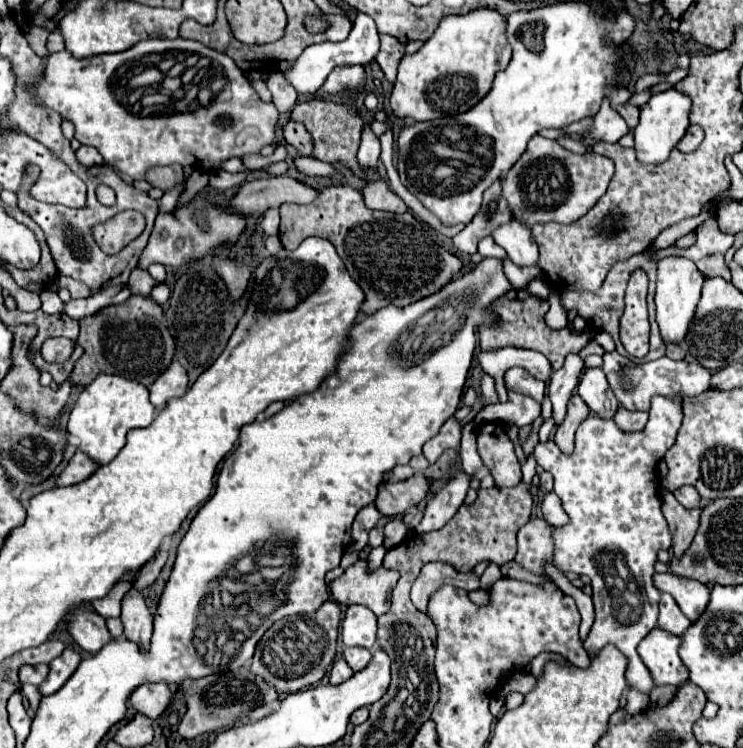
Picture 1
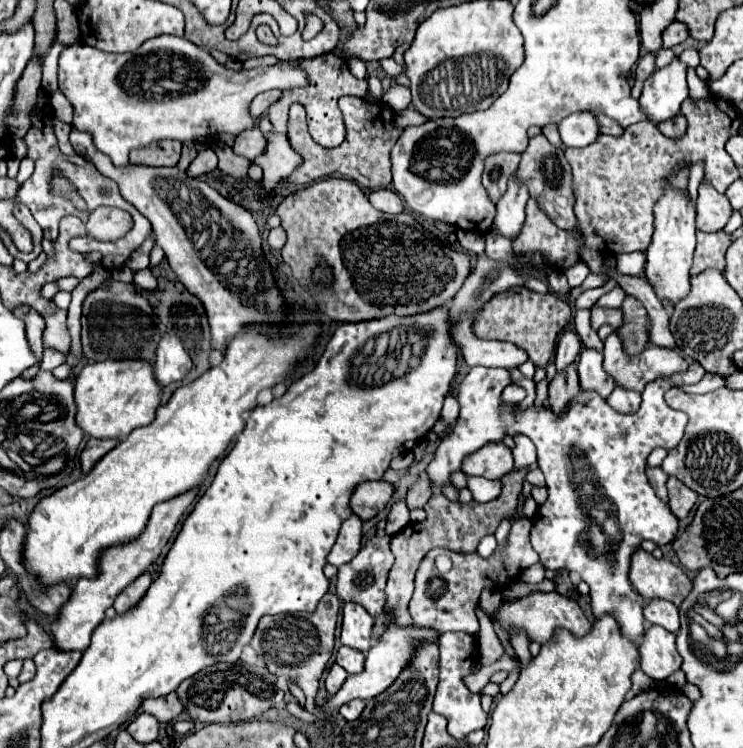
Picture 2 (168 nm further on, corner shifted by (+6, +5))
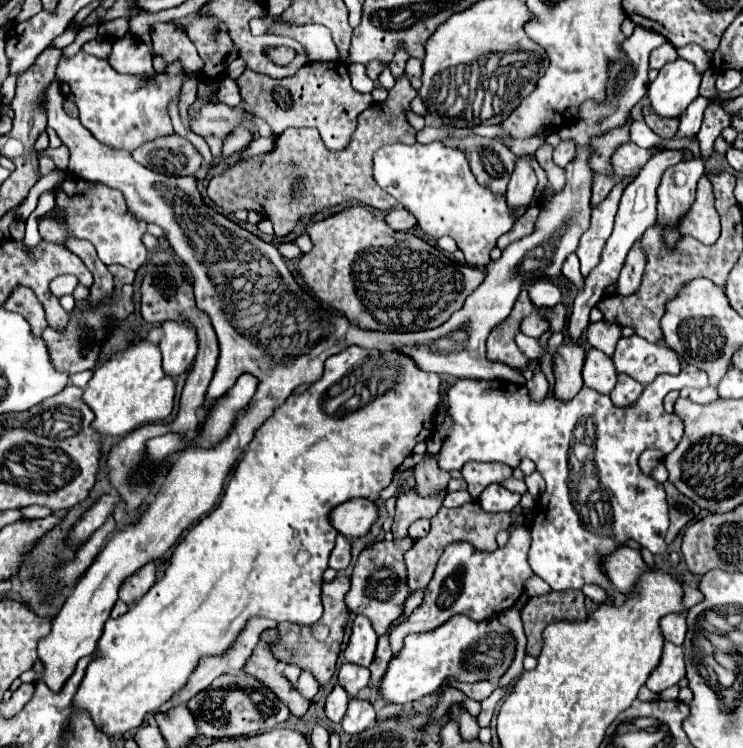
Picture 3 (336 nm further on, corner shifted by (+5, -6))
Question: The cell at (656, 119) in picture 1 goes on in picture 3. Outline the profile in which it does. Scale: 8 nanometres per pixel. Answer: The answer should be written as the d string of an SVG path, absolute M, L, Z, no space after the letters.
M677 58L659 70L659 76L649 84L649 102L653 112L665 118L681 116L687 106L699 96L701 76L693 64Z

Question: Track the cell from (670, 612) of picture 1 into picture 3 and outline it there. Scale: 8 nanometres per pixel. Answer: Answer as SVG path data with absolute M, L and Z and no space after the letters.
M675 612L675 614L669 614L669 616L663 616L661 622L661 634L665 640L673 642L673 644L683 644L685 640L685 630L687 630L687 624L685 624L685 614L683 612Z

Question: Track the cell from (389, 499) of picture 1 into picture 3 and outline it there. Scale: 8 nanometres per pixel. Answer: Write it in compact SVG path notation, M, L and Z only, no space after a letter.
M353 498L331 512L331 524L339 534L353 540L365 536L379 518L379 506L369 498Z

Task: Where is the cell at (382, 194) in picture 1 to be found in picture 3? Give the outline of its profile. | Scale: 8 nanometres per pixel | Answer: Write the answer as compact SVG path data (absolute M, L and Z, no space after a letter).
M395 206L395 208L391 208L389 212L387 212L387 216L385 216L385 222L393 228L393 230L411 230L415 224L417 224L417 220L415 220L415 216L411 214L411 212L407 212L405 208L401 208L401 206Z

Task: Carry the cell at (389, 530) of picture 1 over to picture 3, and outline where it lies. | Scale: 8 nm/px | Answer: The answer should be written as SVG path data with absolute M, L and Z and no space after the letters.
M405 490L397 496L397 506L395 506L395 518L393 518L393 538L407 538L407 528L419 520L419 518L433 518L437 510L441 508L443 496L447 492L443 490L437 496L431 498L421 498L415 490Z

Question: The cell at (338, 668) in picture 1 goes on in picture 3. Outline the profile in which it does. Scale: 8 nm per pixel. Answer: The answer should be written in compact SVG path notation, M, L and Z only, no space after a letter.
M337 684L337 686L333 688L333 692L327 696L327 704L325 704L327 718L333 720L333 722L341 722L343 716L345 716L347 704L349 704L349 694Z

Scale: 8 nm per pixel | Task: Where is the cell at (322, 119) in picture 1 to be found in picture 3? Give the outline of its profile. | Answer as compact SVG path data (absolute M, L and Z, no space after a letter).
M403 76L389 92L383 104L371 104L361 112L357 130L351 142L341 152L329 152L315 128L287 128L277 140L275 148L267 154L237 160L223 174L213 176L207 186L207 196L227 212L239 208L255 210L269 218L275 228L275 236L289 234L299 218L311 218L319 208L335 206L345 200L357 200L359 204L373 206L379 210L391 210L397 200L389 196L373 180L373 154L387 144L415 144L415 130L405 118L409 102L417 96L409 80Z

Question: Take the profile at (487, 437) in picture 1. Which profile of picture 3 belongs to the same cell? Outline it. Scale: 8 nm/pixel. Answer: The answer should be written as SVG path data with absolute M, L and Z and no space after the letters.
M467 462L463 466L463 478L467 482L467 492L473 500L479 498L479 494L493 482L505 482L511 478L513 468L501 464L501 462Z

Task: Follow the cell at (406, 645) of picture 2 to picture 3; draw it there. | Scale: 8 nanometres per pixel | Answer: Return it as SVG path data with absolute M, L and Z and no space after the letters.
M453 616L441 628L425 634L409 634L403 640L401 652L393 654L385 676L379 682L379 698L387 704L411 704L437 688L447 680L455 678L461 682L491 680L497 682L509 668L515 656L513 636L497 620L473 622L467 616Z

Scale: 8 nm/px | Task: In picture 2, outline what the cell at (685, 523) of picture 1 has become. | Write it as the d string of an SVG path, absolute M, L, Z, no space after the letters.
M646 465L646 475L648 475L650 485L656 489L658 497L666 501L668 499L668 495L666 495L666 479L668 479L668 475L662 471L662 467L650 467L650 465Z

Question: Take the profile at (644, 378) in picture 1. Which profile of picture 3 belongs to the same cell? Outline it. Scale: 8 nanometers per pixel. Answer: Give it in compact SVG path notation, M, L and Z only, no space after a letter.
M639 336L617 342L613 364L619 374L627 374L639 384L651 384L659 374L679 374L679 358L665 344L651 344Z

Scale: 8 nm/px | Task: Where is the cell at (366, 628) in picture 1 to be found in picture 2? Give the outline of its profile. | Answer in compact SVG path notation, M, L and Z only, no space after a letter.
M346 603L344 605L344 621L342 621L342 635L340 635L342 645L366 653L372 647L370 645L372 625L374 625L374 619L362 609L362 605Z

